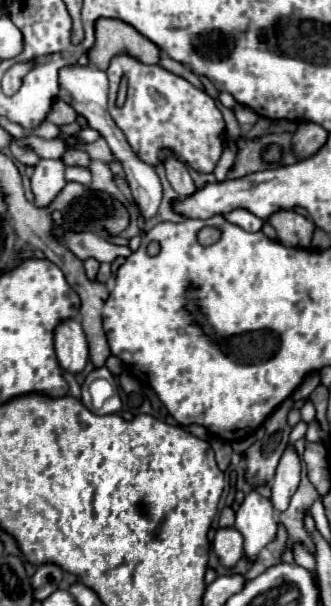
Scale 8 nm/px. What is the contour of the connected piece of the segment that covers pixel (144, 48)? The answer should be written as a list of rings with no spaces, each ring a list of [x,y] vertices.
[[[100,17],[94,29],[96,29],[96,43],[88,51],[88,59],[94,67],[106,71],[110,59],[120,53],[128,53],[130,57],[136,57],[140,63],[146,65],[158,63],[160,49],[144,35],[140,35],[132,25],[120,19]]]

